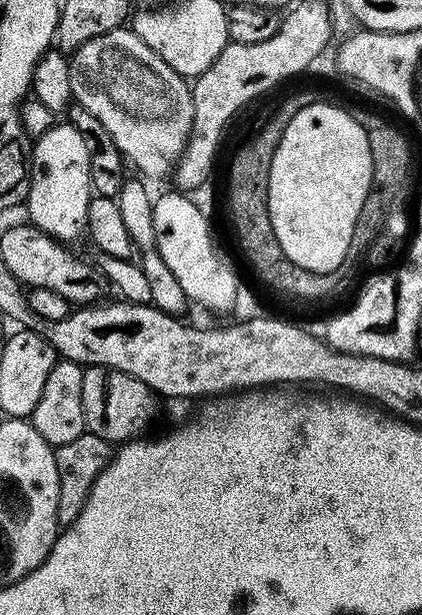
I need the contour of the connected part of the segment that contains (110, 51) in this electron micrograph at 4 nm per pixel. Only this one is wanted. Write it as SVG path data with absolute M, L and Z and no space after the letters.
M128 26L110 30L98 38L90 38L90 42L71 53L68 65L73 101L90 110L90 114L94 114L94 118L106 126L106 134L110 134L119 155L124 160L128 159L141 172L137 173L149 181L160 180L163 176L171 177L192 134L194 102L189 81L158 58L158 54L154 54L154 50L150 50L150 46L146 46L146 42L142 42L142 38L138 38L138 34Z

